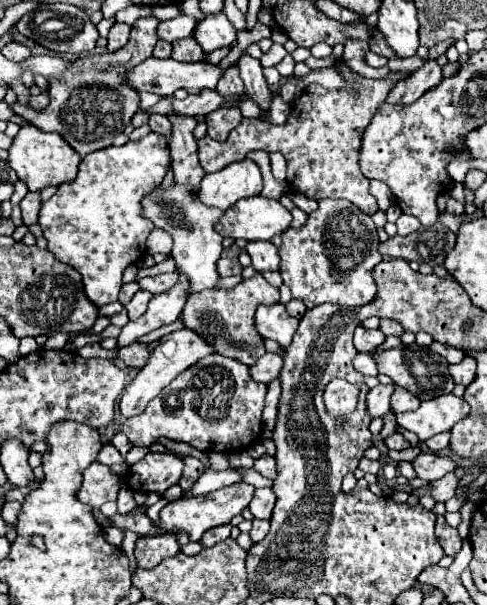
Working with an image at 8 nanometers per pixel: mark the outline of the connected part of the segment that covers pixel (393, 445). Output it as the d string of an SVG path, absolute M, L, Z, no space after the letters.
M395 433L395 435L387 437L387 439L385 439L385 445L387 445L389 449L395 449L395 451L403 451L403 449L409 449L409 447L411 447L409 441L407 441L401 433Z

